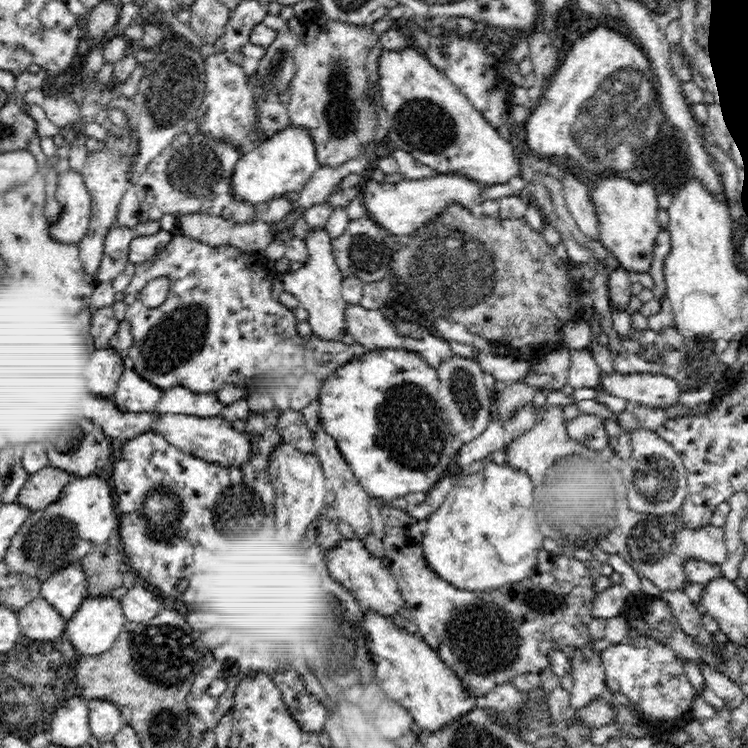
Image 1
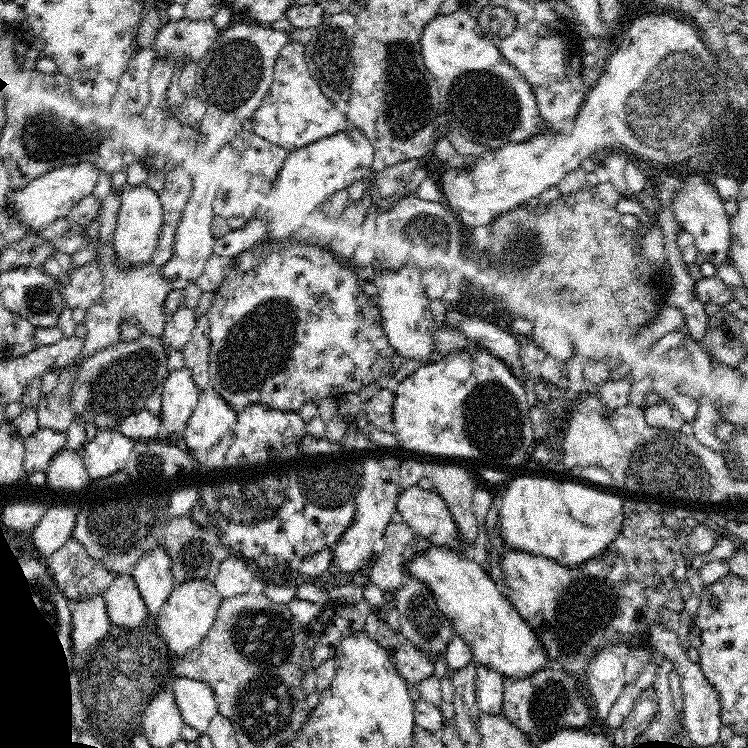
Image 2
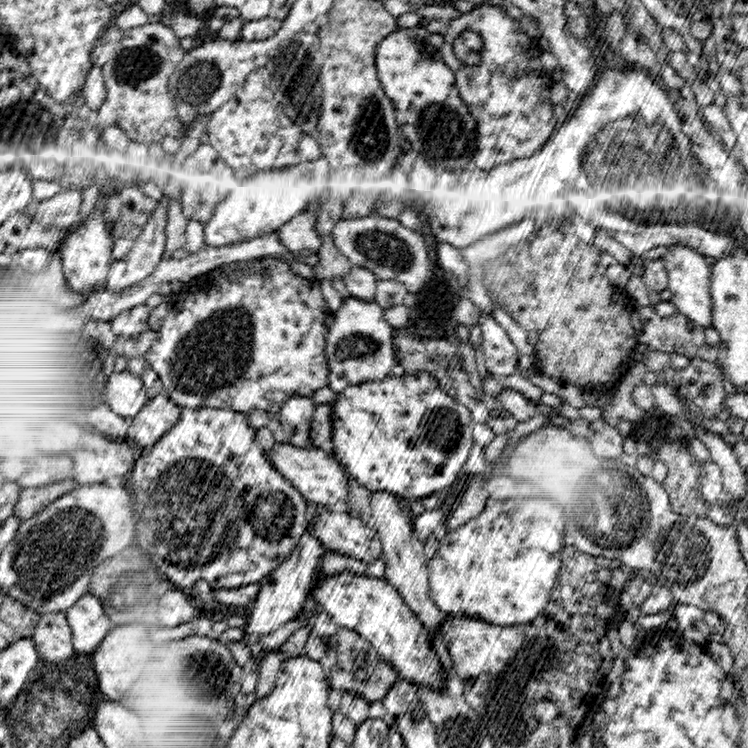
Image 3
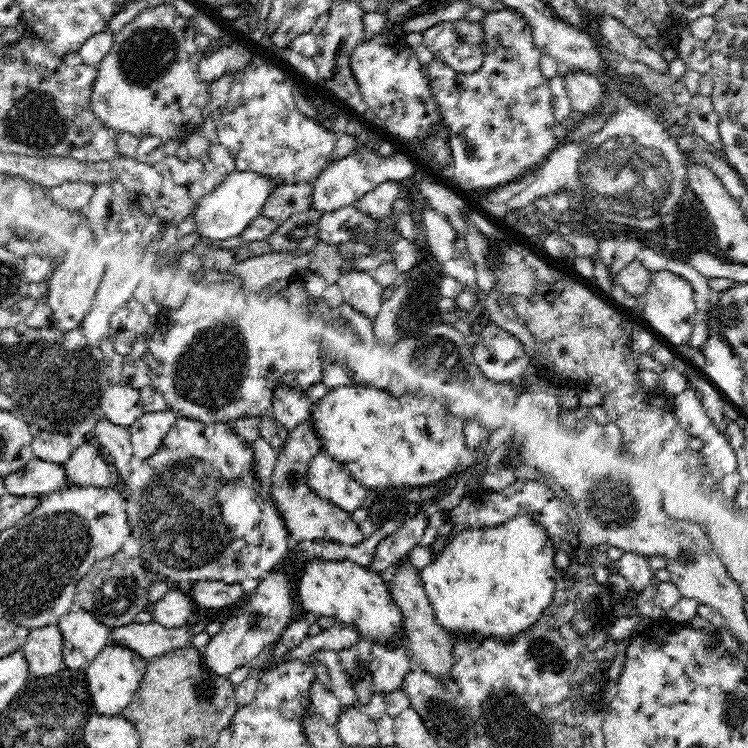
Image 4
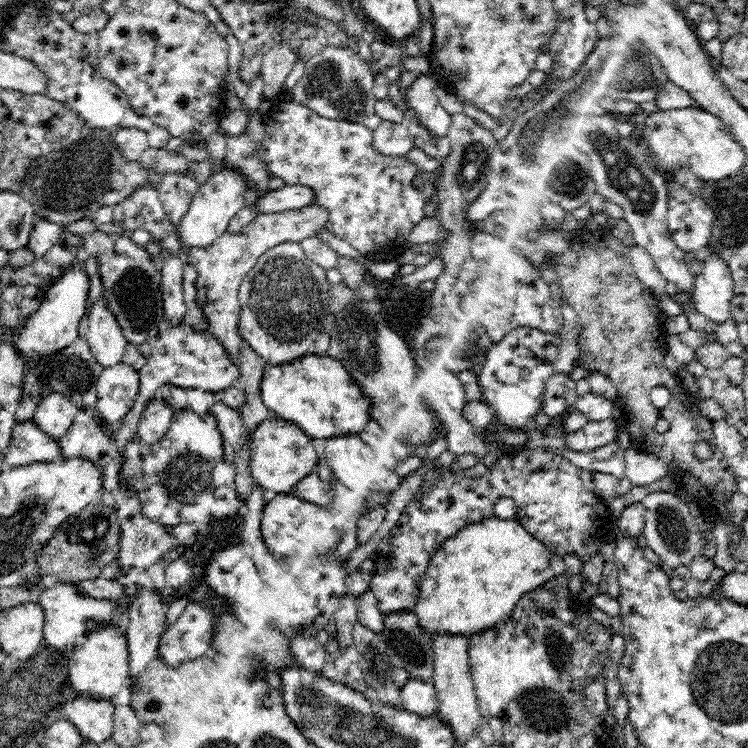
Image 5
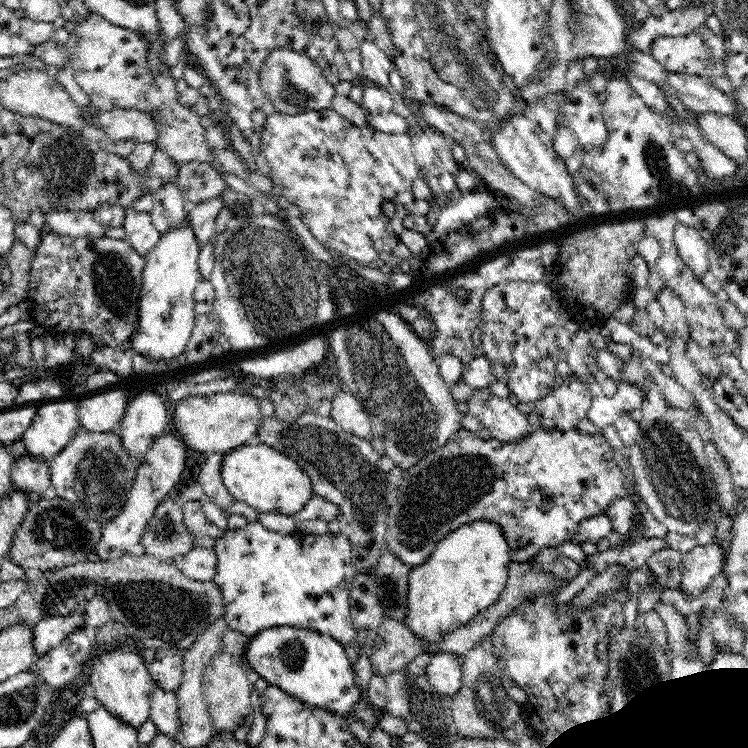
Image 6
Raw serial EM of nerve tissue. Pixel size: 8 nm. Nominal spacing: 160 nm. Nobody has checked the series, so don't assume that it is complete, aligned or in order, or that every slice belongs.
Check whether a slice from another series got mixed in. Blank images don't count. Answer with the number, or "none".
none

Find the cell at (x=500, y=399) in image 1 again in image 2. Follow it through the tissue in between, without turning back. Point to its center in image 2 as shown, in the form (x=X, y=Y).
(x=672, y=489)

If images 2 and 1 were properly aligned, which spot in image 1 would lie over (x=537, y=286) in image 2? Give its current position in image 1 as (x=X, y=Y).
(x=468, y=303)

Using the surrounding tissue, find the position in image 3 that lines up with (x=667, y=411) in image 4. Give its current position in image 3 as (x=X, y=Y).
(x=673, y=424)

